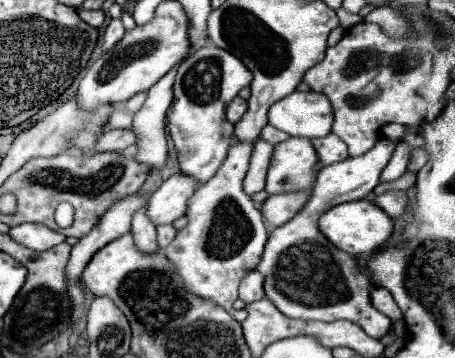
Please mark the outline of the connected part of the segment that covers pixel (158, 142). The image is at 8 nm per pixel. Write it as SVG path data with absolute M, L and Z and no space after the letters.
M175 68L167 72L155 86L149 88L149 98L143 108L135 114L133 132L137 134L137 160L159 168L167 160L167 138L165 138L165 114L173 100Z

